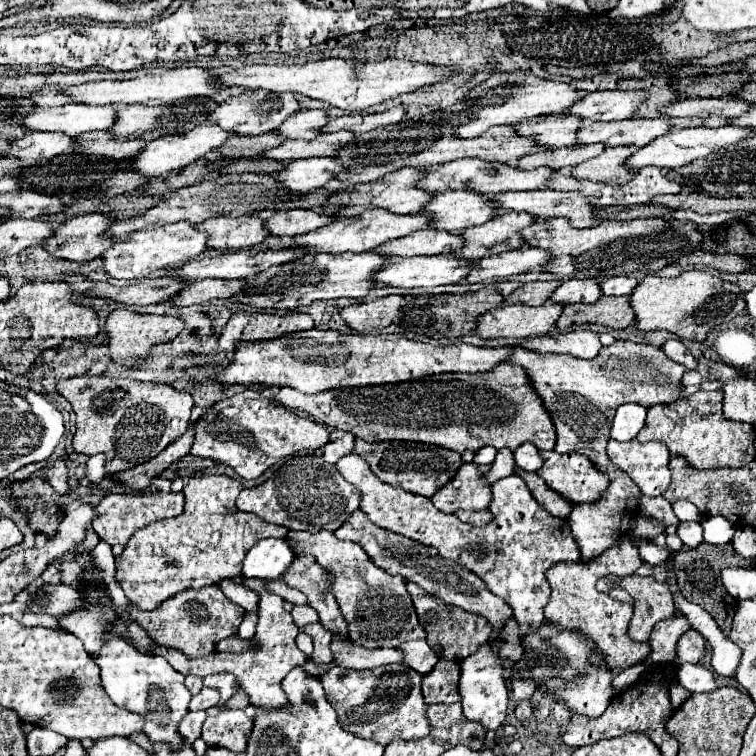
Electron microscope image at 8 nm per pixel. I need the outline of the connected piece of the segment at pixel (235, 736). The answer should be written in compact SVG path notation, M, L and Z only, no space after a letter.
M222 711L220 715L206 717L202 739L208 745L226 747L230 751L244 751L252 731L252 717L246 711Z

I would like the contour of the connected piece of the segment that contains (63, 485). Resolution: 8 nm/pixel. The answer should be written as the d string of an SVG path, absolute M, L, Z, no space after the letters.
M58 459L58 461L54 463L54 467L46 473L48 483L50 483L60 495L64 495L64 493L68 491L68 477L66 477L66 473L68 473L68 467L66 467L66 463L64 463L62 459Z

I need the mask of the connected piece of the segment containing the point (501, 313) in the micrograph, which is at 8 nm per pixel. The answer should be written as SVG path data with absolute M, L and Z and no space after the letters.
M544 303L538 307L530 305L504 305L484 313L478 319L476 333L484 339L496 337L536 337L546 335L554 329L564 305Z

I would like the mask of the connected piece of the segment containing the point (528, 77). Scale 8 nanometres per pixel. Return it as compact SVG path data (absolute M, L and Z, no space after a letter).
M494 73L488 81L476 85L470 93L468 99L474 99L476 105L472 105L468 115L474 115L474 119L468 125L460 125L454 135L456 137L478 137L490 129L490 125L516 125L540 115L550 115L550 113L564 113L574 101L580 101L586 91L574 89L570 83L560 83L560 81L548 81L534 77L532 73Z

